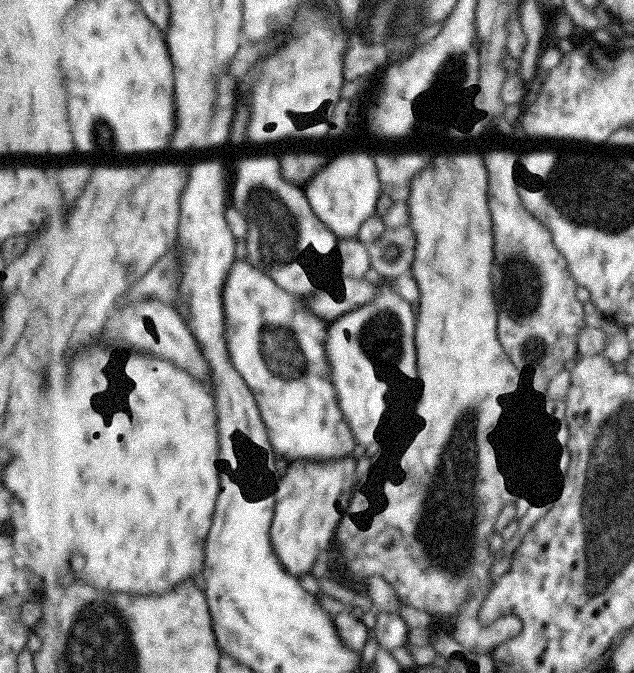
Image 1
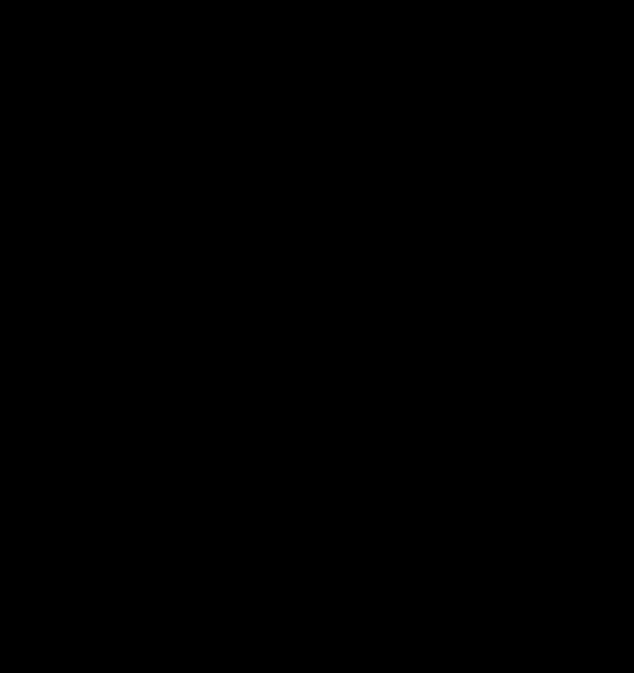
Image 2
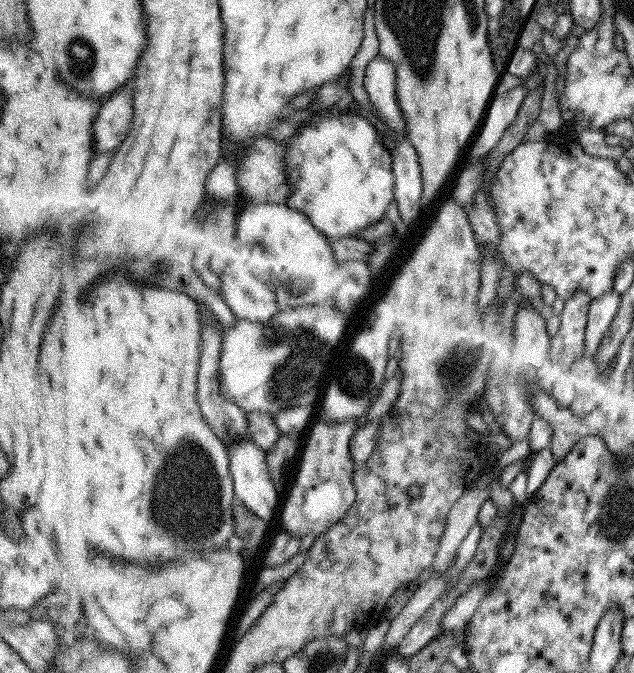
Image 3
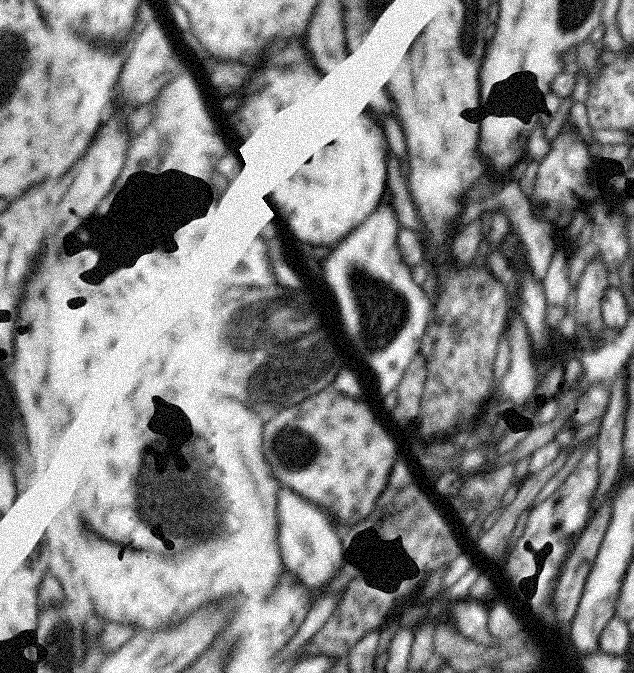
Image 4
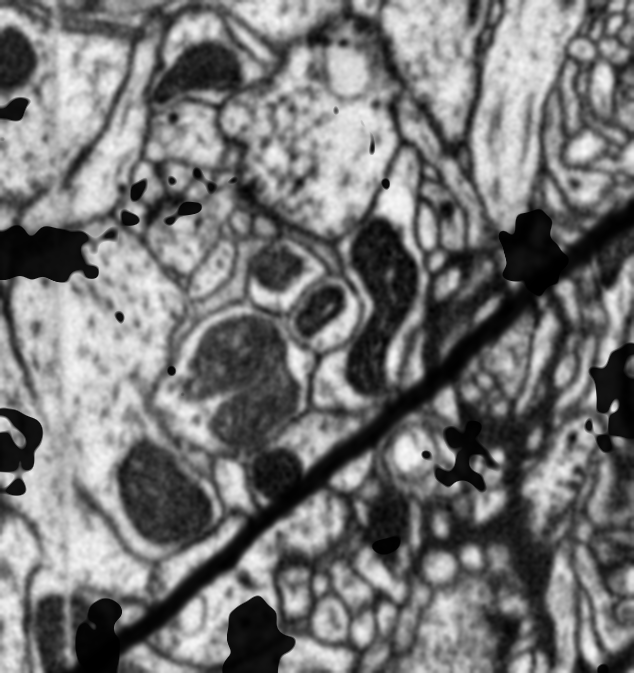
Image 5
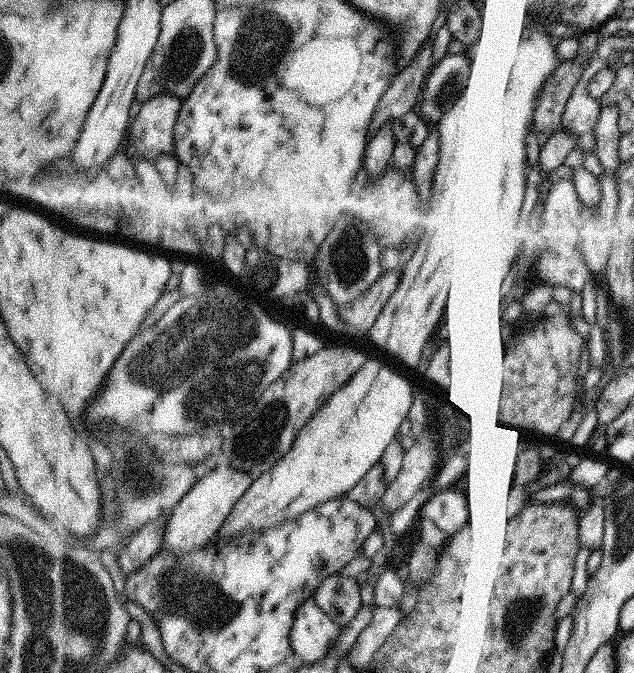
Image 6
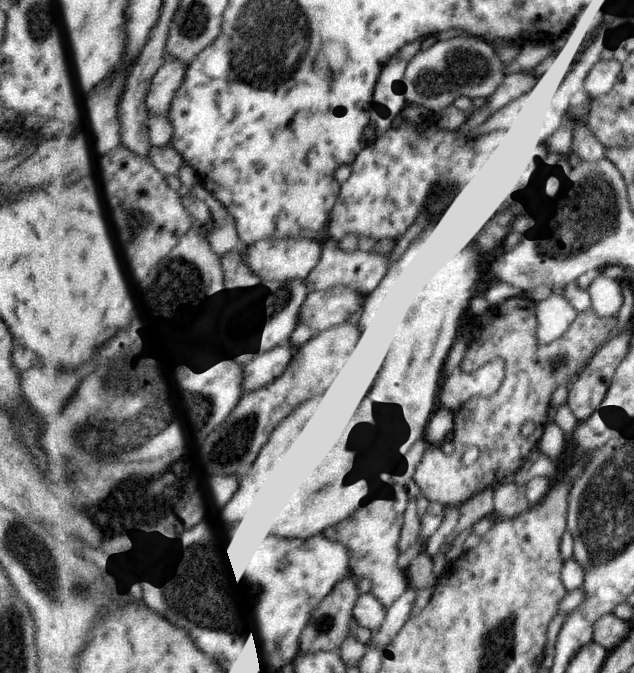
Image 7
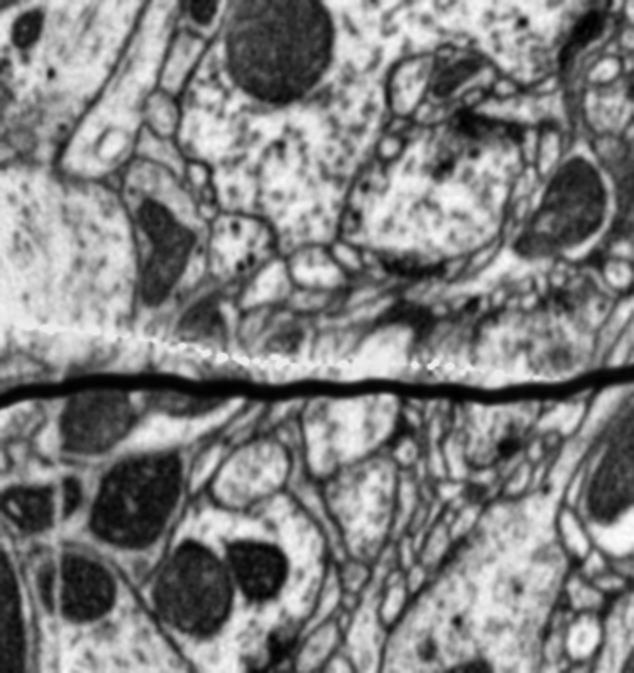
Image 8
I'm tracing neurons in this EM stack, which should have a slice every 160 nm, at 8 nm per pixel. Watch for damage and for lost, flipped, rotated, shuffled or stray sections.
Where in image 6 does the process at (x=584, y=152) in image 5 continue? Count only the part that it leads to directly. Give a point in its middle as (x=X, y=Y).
(x=554, y=155)

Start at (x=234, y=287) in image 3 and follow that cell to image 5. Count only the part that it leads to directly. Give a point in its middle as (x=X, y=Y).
(x=218, y=273)

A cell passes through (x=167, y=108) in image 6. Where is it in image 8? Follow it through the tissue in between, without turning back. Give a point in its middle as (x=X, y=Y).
(x=188, y=49)

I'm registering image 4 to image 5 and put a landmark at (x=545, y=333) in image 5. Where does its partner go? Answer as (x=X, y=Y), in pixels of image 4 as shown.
(x=572, y=365)

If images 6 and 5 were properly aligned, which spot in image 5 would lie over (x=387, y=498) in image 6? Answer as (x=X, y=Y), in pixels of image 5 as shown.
(x=375, y=499)

